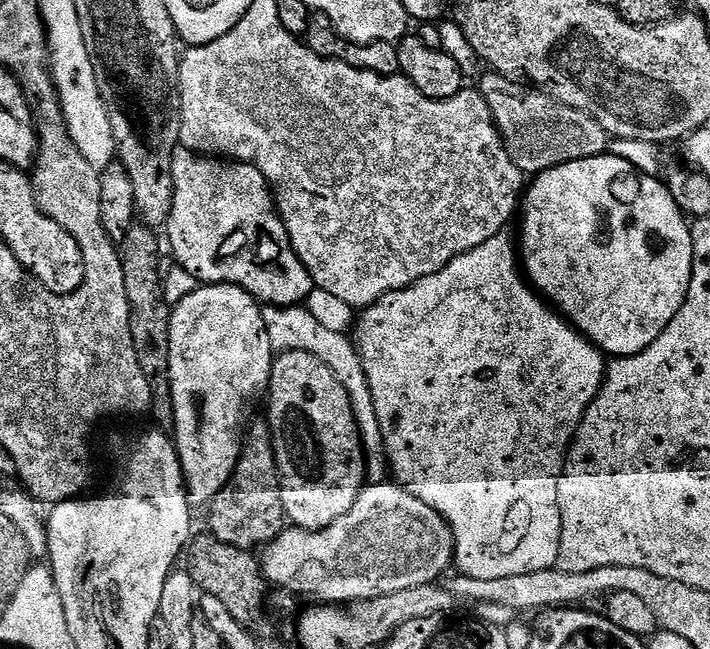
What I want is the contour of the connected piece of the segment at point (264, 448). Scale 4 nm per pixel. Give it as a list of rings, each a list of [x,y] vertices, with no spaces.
[[[260,418],[251,424],[252,421],[243,433],[240,457],[230,482],[211,502],[212,517],[208,524],[212,527],[209,528],[211,535],[216,536],[218,542],[226,542],[226,546],[235,548],[260,550],[270,541],[276,540],[285,528],[281,525],[280,502],[272,462],[271,448],[274,442],[267,431],[268,421]]]

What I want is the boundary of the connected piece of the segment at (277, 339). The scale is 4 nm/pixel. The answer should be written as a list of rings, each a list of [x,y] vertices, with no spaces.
[[[268,306],[263,309],[263,313],[266,322],[266,334],[270,334],[270,342],[277,353],[305,352],[306,354],[314,354],[314,358],[326,362],[326,366],[330,366],[330,370],[334,370],[334,378],[338,378],[338,382],[342,382],[342,386],[352,403],[356,425],[360,431],[360,443],[366,457],[367,483],[389,483],[388,455],[378,426],[378,416],[374,414],[374,402],[366,382],[364,367],[360,362],[360,356],[356,353],[355,343],[345,333],[331,331],[328,327],[322,326],[304,306],[291,308]]]

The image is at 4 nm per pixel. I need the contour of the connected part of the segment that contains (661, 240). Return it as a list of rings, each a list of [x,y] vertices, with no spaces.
[[[605,154],[594,158],[582,158],[578,162],[566,162],[562,166],[554,166],[550,170],[539,173],[536,180],[527,185],[522,196],[522,212],[524,208],[524,221],[520,224],[518,235],[518,252],[522,257],[522,268],[526,279],[533,289],[555,311],[559,312],[573,328],[581,332],[590,343],[595,344],[601,352],[609,357],[625,357],[638,354],[646,350],[658,338],[666,326],[670,326],[674,314],[682,307],[686,294],[690,290],[690,278],[694,266],[694,242],[690,220],[679,203],[672,197],[671,190],[663,179],[635,168],[629,160],[621,156]]]

